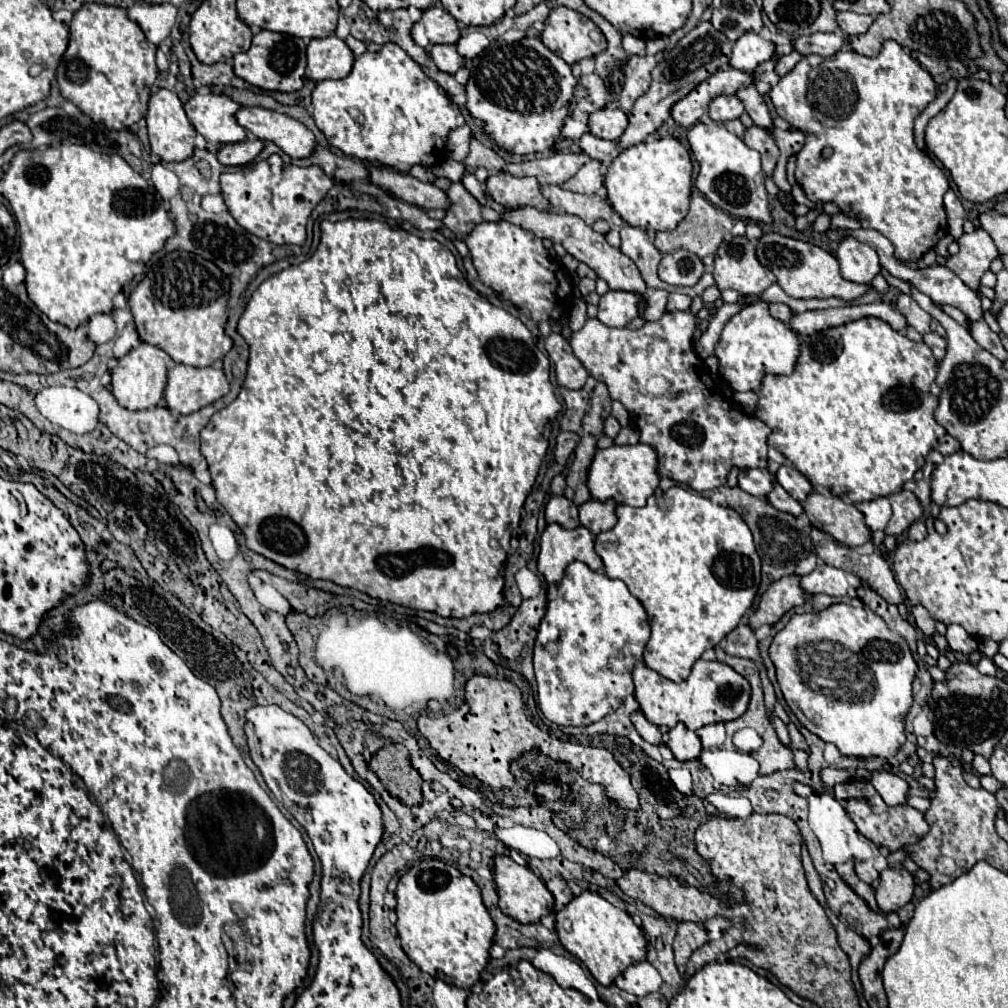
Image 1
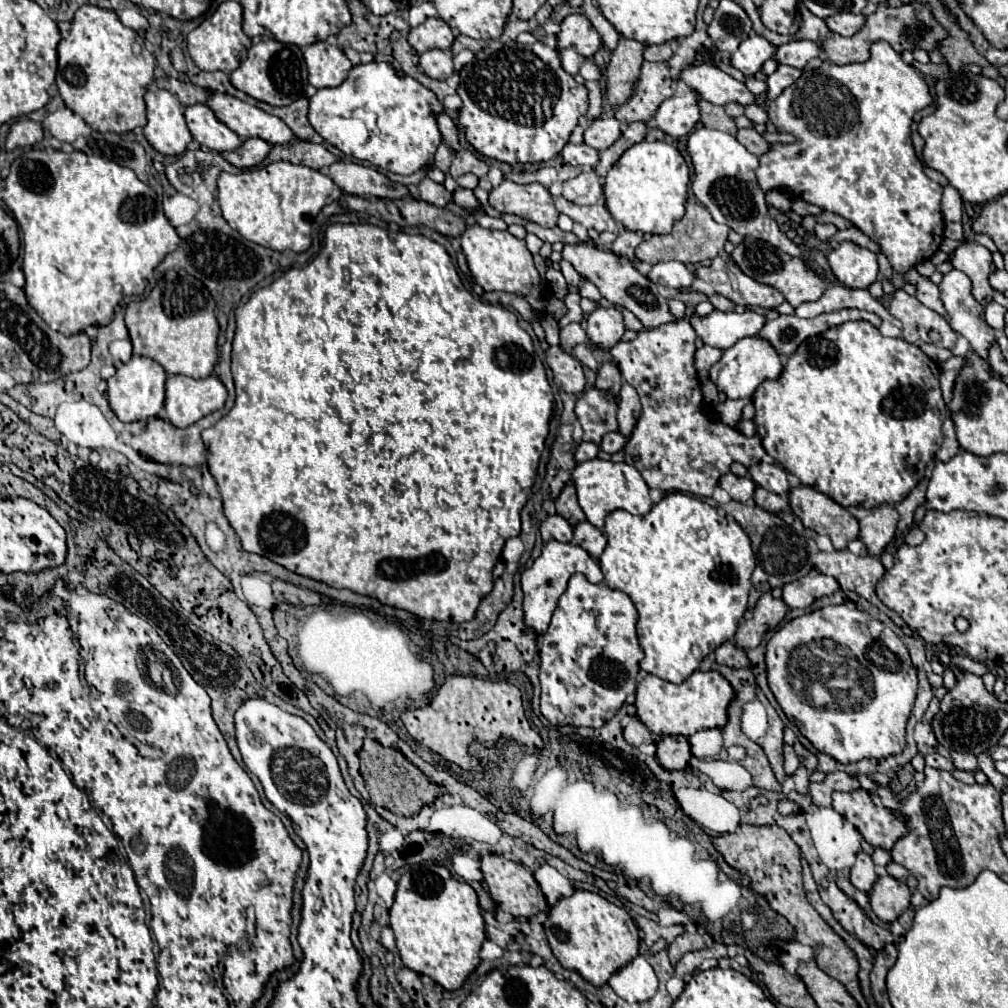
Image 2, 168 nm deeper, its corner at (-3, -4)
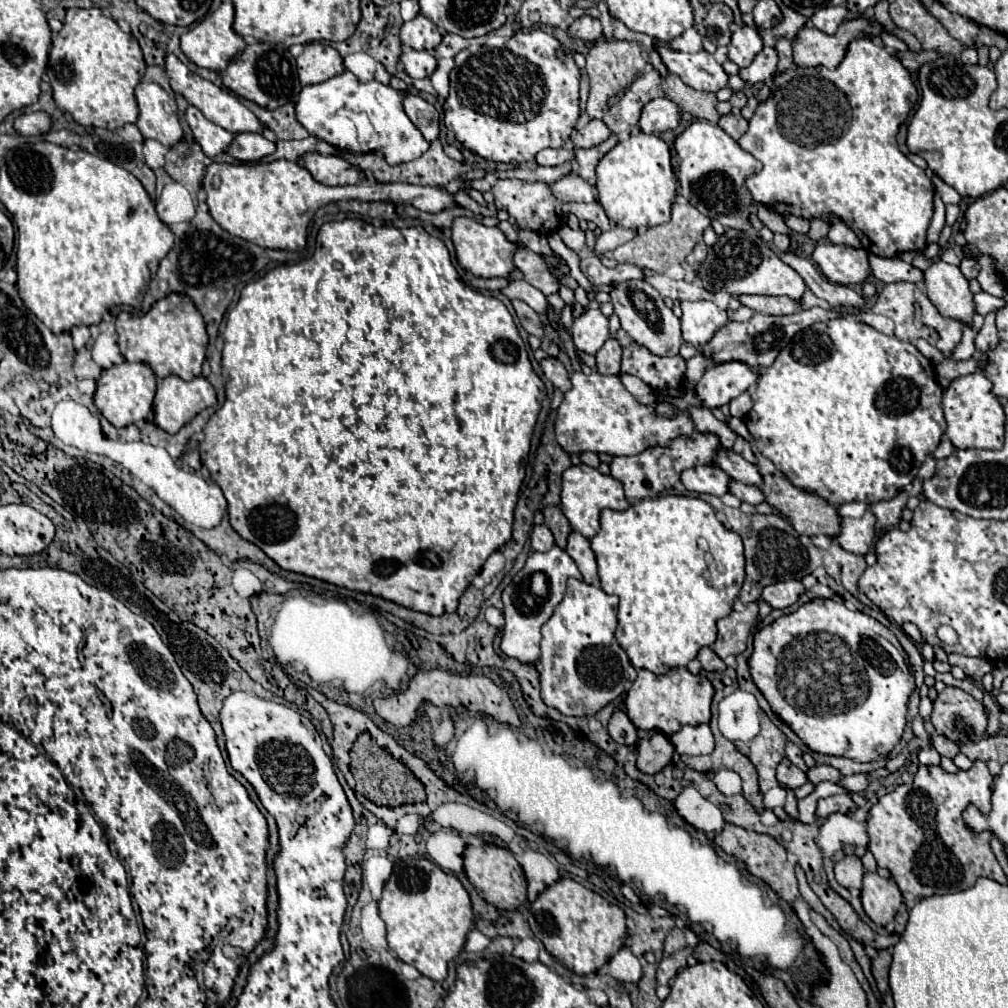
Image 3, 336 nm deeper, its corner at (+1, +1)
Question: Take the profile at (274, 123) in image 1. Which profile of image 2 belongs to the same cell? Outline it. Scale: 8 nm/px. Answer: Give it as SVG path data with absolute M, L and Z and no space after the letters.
M209 90L209 98L205 104L213 110L219 122L225 122L225 126L229 126L241 138L257 136L269 144L283 144L283 146L295 140L293 132L287 128L283 120L251 104L245 104L235 96Z

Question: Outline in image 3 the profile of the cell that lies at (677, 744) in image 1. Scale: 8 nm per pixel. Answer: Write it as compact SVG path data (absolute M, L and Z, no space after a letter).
M661 731L645 733L637 743L637 767L643 773L649 775L659 773L665 765L671 763L673 755L675 755L675 747L669 741L669 737Z

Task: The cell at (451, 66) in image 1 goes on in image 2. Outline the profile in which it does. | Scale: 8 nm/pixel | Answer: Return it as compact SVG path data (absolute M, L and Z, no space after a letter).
M427 50L419 56L419 68L435 80L445 80L449 78L455 68L453 68L453 56L449 50Z

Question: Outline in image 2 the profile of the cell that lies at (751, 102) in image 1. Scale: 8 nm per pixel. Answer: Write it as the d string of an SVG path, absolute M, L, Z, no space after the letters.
M691 64L681 70L681 80L685 80L685 84L699 98L713 104L725 106L729 102L739 102L747 106L749 102L755 102L755 96L745 88L743 82L735 80L713 64Z

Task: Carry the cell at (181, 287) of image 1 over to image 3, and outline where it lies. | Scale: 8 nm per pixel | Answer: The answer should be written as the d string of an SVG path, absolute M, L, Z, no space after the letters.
M169 293L167 297L155 301L151 309L143 315L131 315L129 311L121 311L117 315L117 343L121 355L127 361L143 361L149 363L157 377L179 375L189 381L201 375L201 365L205 361L207 351L207 329L203 315L197 305L185 293Z

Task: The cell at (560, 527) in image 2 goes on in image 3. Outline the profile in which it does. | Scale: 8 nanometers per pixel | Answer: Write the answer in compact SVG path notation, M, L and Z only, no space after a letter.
M535 525L531 533L531 545L535 551L545 551L555 545L555 537L547 525Z

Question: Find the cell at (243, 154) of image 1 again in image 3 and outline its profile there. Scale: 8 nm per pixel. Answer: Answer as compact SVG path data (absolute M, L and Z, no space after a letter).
M237 133L227 153L239 161L257 161L275 151L275 143L267 141L261 133Z

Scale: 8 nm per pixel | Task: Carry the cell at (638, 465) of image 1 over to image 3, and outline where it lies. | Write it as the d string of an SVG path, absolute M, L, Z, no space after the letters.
M573 465L563 473L563 489L561 489L561 509L567 515L571 527L585 537L593 537L599 529L599 515L603 509L625 511L629 509L629 501L623 491L623 483L617 481L613 475L603 475L601 471L589 465Z

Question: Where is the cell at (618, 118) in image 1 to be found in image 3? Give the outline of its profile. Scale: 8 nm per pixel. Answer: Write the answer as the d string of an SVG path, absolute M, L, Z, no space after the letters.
M591 119L583 129L573 131L571 139L575 147L595 147L599 143L603 143L607 137L611 135L609 127L601 121L601 119Z

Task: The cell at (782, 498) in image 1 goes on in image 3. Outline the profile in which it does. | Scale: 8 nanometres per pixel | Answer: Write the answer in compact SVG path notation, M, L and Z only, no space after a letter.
M731 481L729 493L733 493L735 497L739 497L741 501L747 501L751 505L759 505L759 503L765 501L765 495L763 495L763 491L759 487L745 485L745 483L739 483L739 481Z

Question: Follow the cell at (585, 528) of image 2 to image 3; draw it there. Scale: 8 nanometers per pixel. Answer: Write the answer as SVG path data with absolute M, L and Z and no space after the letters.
M573 531L569 535L569 543L567 543L565 551L573 557L573 561L581 569L583 581L593 583L597 579L597 559L591 549L591 541L587 537L583 537L579 531Z

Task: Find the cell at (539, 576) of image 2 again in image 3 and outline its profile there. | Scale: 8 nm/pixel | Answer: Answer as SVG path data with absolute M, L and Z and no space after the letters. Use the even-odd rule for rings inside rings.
M553 545L545 553L531 553L525 567L513 577L513 581L503 589L503 613L505 613L505 627L503 627L503 641L501 651L507 657L515 657L525 663L535 663L539 659L539 643L541 643L541 625L549 619L557 603L563 599L565 583L569 577L583 579L577 563L569 557L565 549ZM535 573L543 573L547 579L531 579Z

